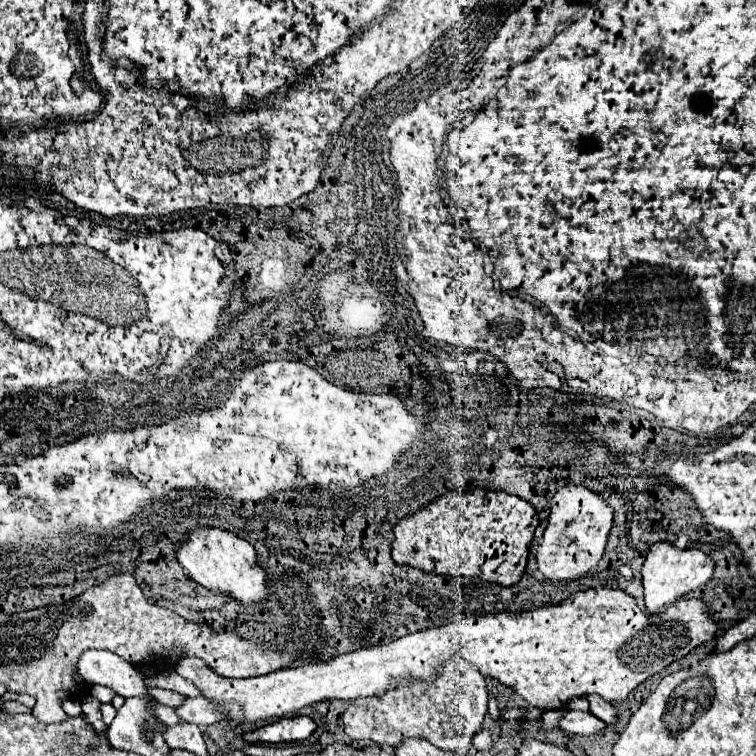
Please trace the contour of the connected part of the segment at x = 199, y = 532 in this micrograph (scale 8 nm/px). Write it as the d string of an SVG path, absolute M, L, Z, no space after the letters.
M196 528L176 546L176 558L192 580L208 590L220 590L242 604L254 604L266 598L266 572L258 566L256 550L250 542L222 528Z

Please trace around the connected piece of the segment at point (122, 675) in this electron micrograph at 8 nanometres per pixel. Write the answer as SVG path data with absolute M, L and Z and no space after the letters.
M84 650L78 658L78 672L88 684L108 686L124 698L146 696L142 674L138 674L130 662L118 658L114 652Z

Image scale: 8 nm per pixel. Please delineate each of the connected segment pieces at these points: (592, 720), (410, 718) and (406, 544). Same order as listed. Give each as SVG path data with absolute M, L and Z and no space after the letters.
M566 708L564 716L558 722L560 730L568 732L568 734L580 734L580 736L588 736L588 734L596 734L604 730L604 722L598 720L594 714L590 712L578 712L578 710L570 710Z
M456 654L438 670L434 682L412 682L410 686L398 686L380 696L358 698L350 702L342 720L344 732L354 740L374 740L380 746L396 748L406 738L424 738L442 750L468 754L472 736L482 728L486 712L486 678L466 658L458 658Z
M486 488L454 490L394 526L392 558L432 574L490 578L500 586L516 584L528 562L528 546L538 526L538 514L530 502L508 492Z

